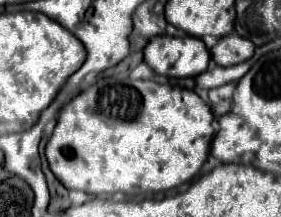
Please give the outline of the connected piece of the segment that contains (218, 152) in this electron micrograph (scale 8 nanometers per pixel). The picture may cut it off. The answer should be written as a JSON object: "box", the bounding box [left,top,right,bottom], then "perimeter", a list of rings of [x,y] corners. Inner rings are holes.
{"box":[210,112,260,164],"perimeter":[[[236,112],[220,116],[220,130],[214,134],[214,140],[210,144],[210,154],[214,158],[220,162],[250,164],[258,148],[260,140]]]}

